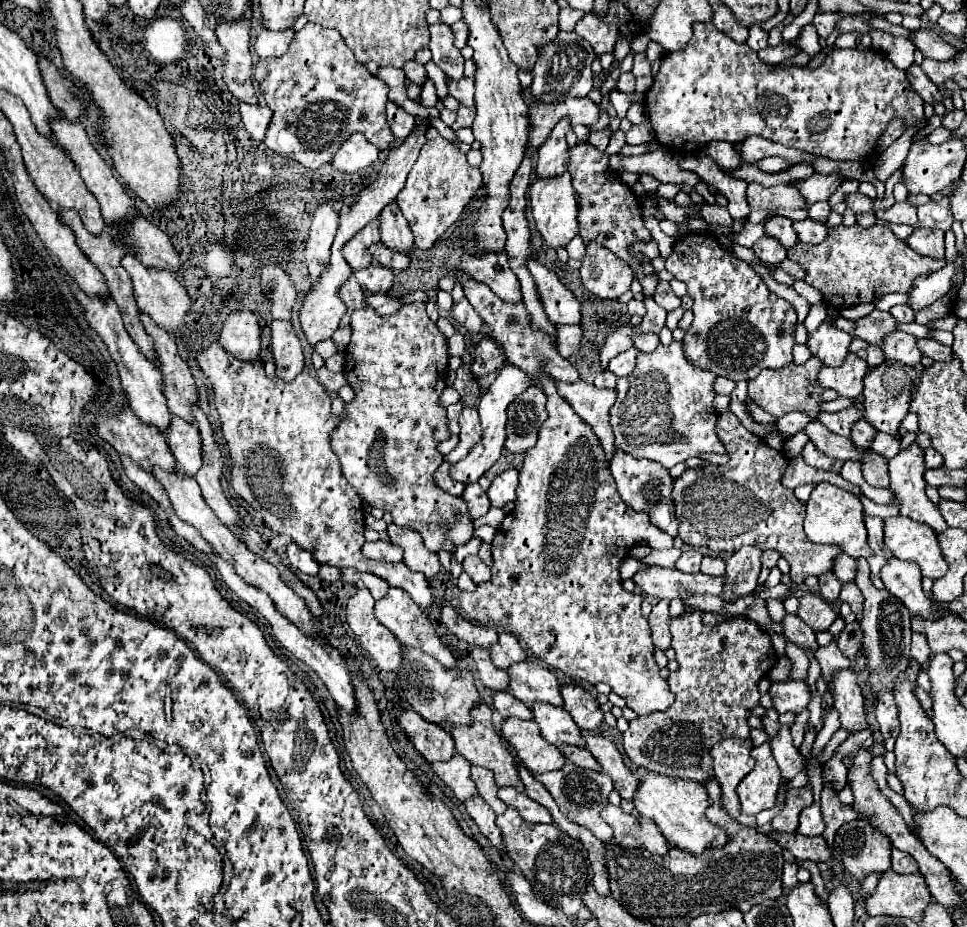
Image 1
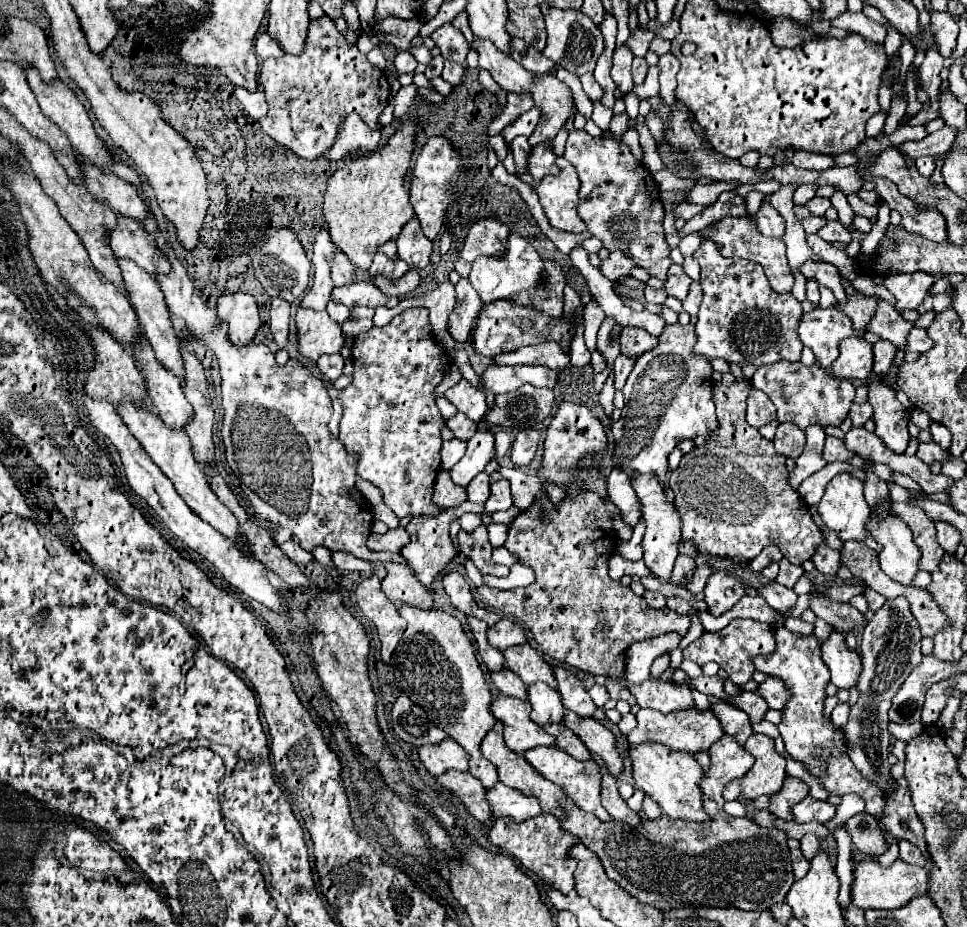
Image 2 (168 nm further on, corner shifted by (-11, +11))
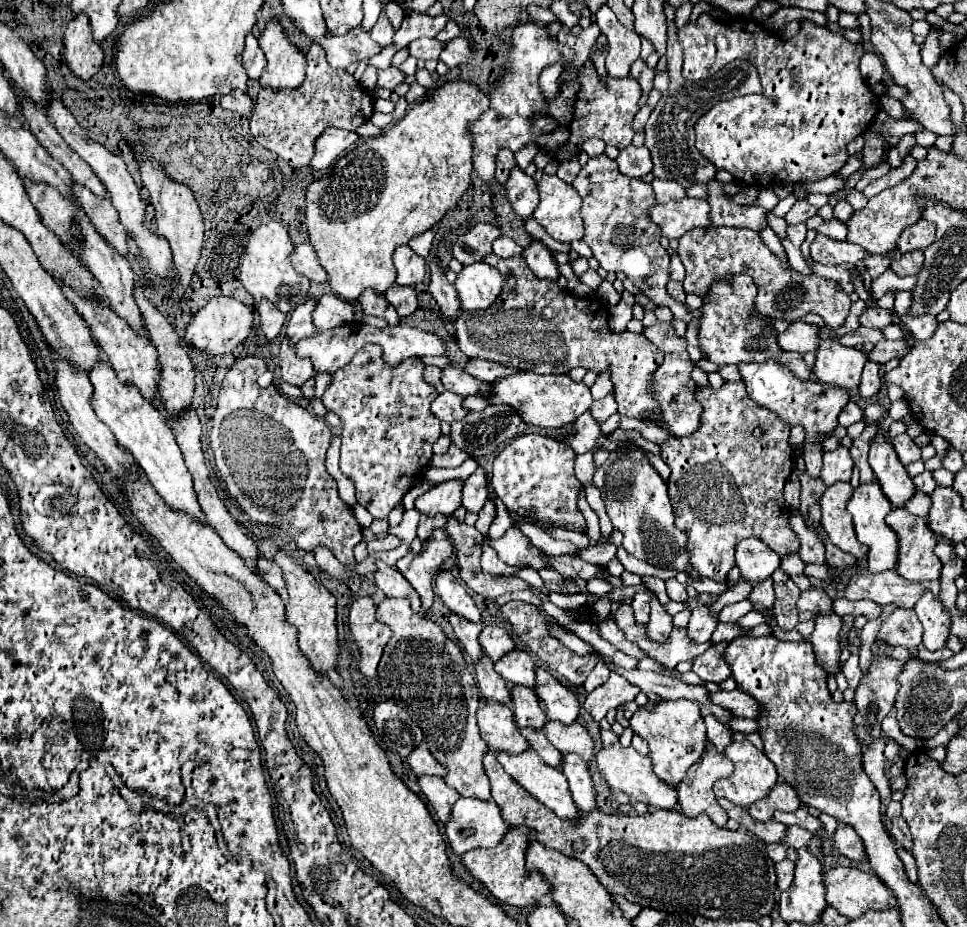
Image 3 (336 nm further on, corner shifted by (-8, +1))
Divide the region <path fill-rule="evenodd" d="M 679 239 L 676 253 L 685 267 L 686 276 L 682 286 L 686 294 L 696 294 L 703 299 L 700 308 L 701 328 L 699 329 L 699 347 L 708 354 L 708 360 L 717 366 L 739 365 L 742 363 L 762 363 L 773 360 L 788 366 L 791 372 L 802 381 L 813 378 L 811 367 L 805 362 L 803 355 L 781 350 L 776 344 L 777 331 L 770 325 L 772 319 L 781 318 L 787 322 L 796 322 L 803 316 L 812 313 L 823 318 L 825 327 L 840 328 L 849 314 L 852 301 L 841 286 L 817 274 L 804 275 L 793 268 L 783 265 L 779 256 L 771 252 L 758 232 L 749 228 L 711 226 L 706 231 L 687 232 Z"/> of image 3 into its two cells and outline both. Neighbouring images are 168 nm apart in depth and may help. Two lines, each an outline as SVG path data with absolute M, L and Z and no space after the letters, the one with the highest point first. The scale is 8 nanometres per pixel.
M711 226L706 231L687 232L679 239L676 253L685 267L682 286L686 294L696 294L705 299L718 281L728 281L739 274L750 276L756 286L754 312L758 316L796 322L812 313L823 318L825 327L840 328L849 314L852 301L841 286L817 274L804 275L783 265L779 256L771 252L758 232L749 228Z
M739 274L728 281L718 281L713 284L700 308L702 311L698 336L700 350L706 352L708 360L719 367L773 360L788 366L799 380L809 381L813 378L813 373L803 355L781 350L776 344L778 332L770 325L772 318L758 316L754 312L756 297L756 286L750 276Z

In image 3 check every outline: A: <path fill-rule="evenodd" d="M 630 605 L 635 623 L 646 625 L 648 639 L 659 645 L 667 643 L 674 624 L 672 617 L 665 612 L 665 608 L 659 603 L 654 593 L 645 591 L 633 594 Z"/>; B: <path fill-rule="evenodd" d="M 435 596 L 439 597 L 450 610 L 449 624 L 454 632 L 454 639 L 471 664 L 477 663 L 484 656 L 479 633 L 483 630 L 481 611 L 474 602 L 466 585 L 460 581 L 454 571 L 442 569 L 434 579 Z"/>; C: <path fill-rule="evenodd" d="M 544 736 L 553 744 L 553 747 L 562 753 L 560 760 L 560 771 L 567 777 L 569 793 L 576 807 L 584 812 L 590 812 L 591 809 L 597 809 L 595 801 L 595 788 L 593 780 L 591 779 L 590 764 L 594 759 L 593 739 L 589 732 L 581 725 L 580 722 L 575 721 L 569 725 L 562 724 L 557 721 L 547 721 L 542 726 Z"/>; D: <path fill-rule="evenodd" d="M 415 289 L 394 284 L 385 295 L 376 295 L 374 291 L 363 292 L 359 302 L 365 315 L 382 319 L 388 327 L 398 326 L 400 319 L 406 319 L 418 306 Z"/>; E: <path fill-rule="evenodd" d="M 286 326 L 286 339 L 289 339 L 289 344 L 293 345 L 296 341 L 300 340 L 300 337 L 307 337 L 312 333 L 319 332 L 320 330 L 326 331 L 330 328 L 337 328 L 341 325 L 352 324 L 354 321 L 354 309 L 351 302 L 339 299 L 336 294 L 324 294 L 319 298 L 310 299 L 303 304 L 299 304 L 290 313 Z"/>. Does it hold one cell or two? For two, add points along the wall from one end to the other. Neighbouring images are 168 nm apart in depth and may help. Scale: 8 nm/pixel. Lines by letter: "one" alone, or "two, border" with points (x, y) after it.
A: two, border (651, 592), (649, 618), (646, 625)
B: two, border (450, 612), (458, 613), (473, 621), (480, 621)
C: two, border (562, 753), (576, 753), (589, 764)
D: two, border (384, 295), (383, 298), (400, 318)
E: two, border (315, 299), (311, 309), (311, 322), (319, 330)

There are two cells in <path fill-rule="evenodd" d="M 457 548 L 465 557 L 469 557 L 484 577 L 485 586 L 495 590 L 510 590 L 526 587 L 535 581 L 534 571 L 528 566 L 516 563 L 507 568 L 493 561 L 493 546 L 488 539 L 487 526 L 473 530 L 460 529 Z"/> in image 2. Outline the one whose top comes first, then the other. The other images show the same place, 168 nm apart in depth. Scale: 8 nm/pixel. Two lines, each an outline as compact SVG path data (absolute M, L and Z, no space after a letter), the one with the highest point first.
M487 526L473 530L460 529L457 537L457 548L465 557L469 557L482 575L506 577L509 568L493 561L493 546L488 539Z
M516 563L509 568L508 576L496 577L491 575L483 575L485 586L495 588L495 590L510 590L518 587L526 587L535 581L534 571L528 566Z

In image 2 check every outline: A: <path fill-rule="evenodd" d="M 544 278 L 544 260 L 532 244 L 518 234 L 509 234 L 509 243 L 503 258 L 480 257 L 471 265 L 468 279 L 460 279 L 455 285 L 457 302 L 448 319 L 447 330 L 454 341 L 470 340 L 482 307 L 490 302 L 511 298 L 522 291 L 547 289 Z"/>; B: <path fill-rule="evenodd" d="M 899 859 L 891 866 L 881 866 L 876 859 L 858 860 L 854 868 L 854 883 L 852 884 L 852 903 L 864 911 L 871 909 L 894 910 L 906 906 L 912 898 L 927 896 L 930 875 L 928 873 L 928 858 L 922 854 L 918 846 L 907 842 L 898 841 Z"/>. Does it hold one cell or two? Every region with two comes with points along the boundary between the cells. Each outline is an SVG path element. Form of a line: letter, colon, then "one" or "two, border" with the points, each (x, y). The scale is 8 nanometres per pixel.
A: two, border (468, 278), (472, 289), (484, 302)
B: two, border (899, 859), (907, 863), (927, 867)

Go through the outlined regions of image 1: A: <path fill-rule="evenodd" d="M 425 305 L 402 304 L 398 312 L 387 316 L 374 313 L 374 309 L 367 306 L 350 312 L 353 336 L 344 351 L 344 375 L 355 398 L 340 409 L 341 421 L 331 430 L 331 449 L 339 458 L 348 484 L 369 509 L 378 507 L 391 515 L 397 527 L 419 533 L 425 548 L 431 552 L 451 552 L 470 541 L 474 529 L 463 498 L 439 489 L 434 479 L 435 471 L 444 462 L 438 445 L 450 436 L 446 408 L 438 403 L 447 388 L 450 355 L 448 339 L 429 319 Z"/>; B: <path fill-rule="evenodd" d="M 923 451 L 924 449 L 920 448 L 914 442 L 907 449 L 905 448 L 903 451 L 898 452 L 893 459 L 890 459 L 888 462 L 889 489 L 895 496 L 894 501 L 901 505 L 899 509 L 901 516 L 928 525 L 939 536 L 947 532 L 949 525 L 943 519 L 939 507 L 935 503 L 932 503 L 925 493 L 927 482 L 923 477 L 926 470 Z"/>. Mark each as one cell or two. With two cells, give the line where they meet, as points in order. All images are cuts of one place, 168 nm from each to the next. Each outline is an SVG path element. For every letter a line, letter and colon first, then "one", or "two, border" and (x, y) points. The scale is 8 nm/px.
A: one
B: one

